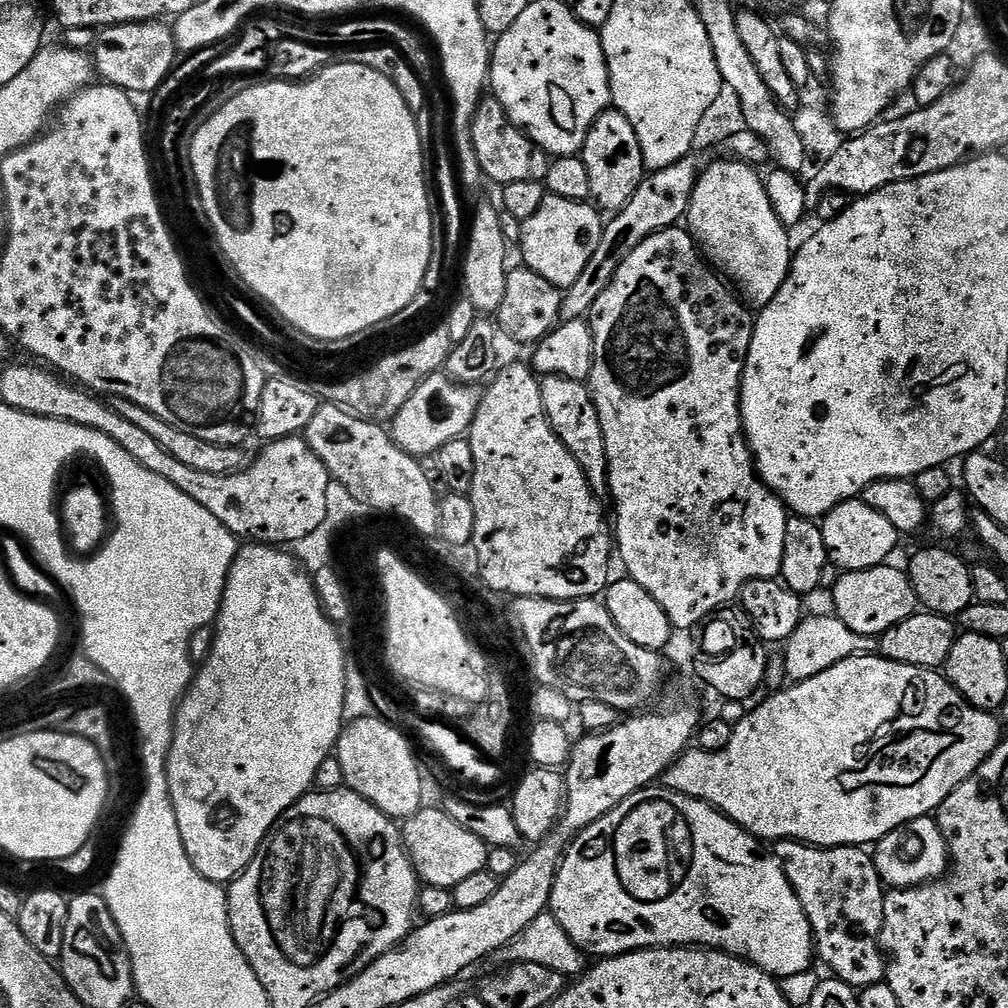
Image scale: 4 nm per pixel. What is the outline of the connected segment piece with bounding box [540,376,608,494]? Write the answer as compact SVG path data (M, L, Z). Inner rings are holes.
M546 376L541 379L540 389L542 390L542 406L546 410L546 418L554 430L554 434L558 434L558 438L564 443L566 450L570 450L570 454L574 454L574 458L578 458L582 470L588 476L592 491L597 494L607 493L608 459L606 458L606 438L602 434L602 422L598 418L596 403L592 400L591 388L583 380L571 380L565 376Z

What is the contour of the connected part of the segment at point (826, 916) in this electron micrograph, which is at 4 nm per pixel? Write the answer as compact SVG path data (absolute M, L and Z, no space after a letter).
M777 840L774 844L774 854L780 859L786 878L798 894L802 910L806 910L806 918L812 927L815 955L824 959L825 966L832 971L829 973L835 979L857 990L885 983L886 980L886 956L878 939L884 921L886 885L880 879L875 859L864 852L867 851L860 846L816 848L798 840Z

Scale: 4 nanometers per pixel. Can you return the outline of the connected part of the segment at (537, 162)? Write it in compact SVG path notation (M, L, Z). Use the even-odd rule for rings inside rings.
M494 98L480 101L472 119L472 145L478 154L478 166L485 177L488 176L497 186L510 182L544 182L548 179L550 157L529 138L506 114L502 102Z

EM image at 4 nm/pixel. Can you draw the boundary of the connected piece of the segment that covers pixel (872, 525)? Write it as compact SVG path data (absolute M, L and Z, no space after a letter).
M863 498L847 500L834 510L830 510L823 517L820 524L822 538L826 538L826 550L828 551L828 563L833 569L841 573L861 572L871 568L879 568L887 565L896 548L896 543L902 540L901 533L894 526L890 526L886 514L878 514L870 506L866 506Z

